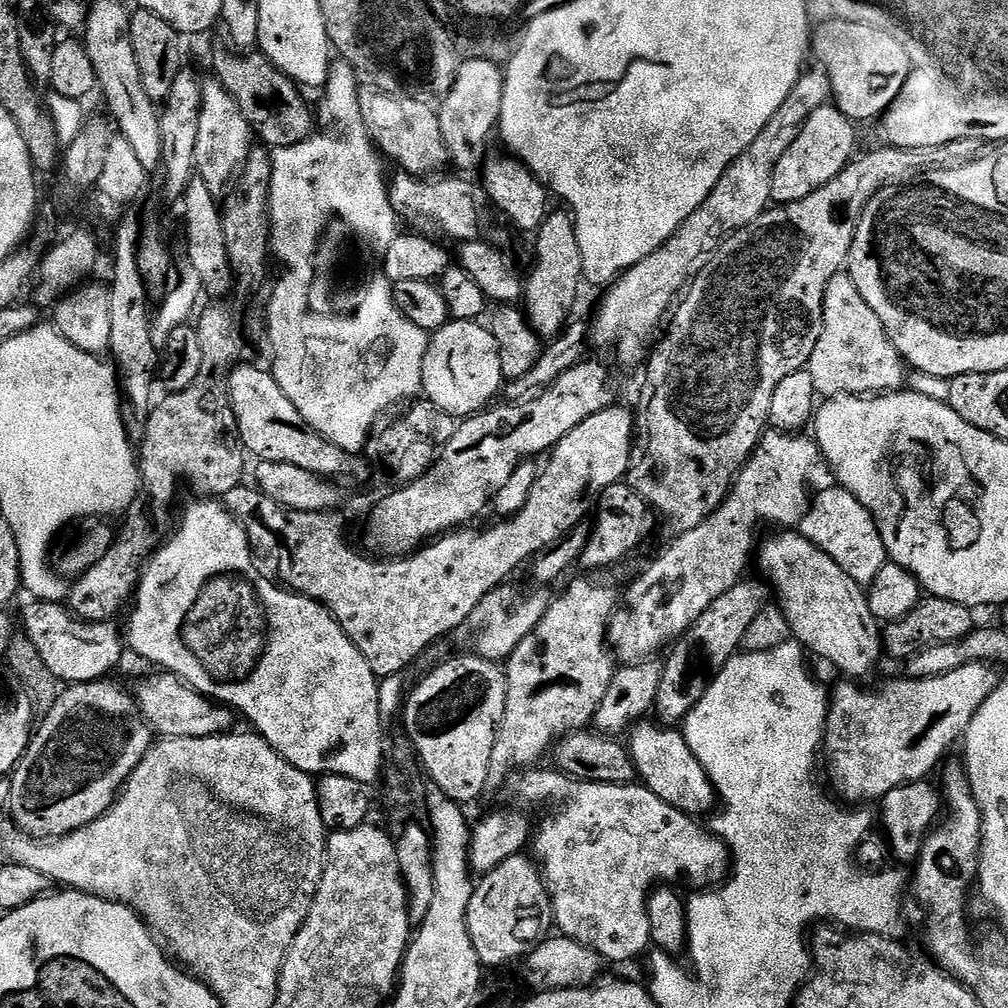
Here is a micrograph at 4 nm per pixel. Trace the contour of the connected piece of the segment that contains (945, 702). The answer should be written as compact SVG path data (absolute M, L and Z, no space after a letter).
M988 662L967 664L958 670L950 670L950 674L938 678L892 680L881 692L859 688L856 685L859 683L856 682L844 682L848 684L840 684L836 689L833 687L828 702L828 721L824 727L822 748L826 756L828 752L828 776L836 787L835 795L844 802L860 802L856 800L880 802L896 787L931 777L931 772L936 767L936 771L941 767L945 759L943 756L955 744L957 747L958 741L970 726L982 702L986 702L989 694L1000 685L1002 676L995 670L997 671Z

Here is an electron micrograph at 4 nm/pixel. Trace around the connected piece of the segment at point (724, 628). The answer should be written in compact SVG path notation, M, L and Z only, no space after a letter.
M741 579L740 583L730 586L726 594L721 594L715 602L710 602L710 606L702 610L702 614L688 627L688 631L675 641L671 649L672 657L662 666L664 673L658 686L654 709L655 715L660 715L661 717L657 717L665 725L679 725L688 717L690 710L694 710L716 673L721 672L726 662L730 662L741 651L740 643L742 638L746 638L750 622L754 622L754 618L758 618L758 614L769 603L769 585L759 579L748 579Z

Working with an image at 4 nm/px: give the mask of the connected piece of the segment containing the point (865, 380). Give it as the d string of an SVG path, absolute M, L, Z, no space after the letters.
M841 274L830 280L824 299L822 314L824 329L818 338L818 346L814 346L814 354L808 359L808 372L813 376L814 390L824 398L838 396L867 396L899 392L906 384L906 365L900 351L886 334L878 314L866 306L866 298L858 294L858 286L854 286L851 276Z

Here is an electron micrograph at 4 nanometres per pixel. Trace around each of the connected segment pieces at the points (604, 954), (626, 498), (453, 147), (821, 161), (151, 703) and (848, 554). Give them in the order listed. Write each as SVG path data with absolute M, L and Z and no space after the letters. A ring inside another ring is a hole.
M533 767L523 776L530 803L553 804L552 813L545 818L544 825L535 829L534 856L552 896L555 927L571 940L597 952L605 961L643 957L649 951L652 939L648 893L661 882L668 886L675 885L675 880L688 879L696 890L719 885L730 872L728 847L707 827L699 828L693 817L662 802L658 794L639 782L591 784L589 780L574 780L559 770L544 767Z
M627 482L605 488L594 508L596 529L591 529L588 545L579 558L579 567L608 568L624 560L652 532L654 513L648 503Z
M465 59L459 63L450 91L439 103L439 126L449 157L458 167L470 170L483 163L486 140L497 129L501 116L504 72L501 65L492 60Z
M835 106L818 109L802 125L800 133L794 138L790 150L782 154L774 170L772 199L776 204L789 204L806 198L814 190L826 186L847 164L851 164L856 152L857 125L840 113ZM856 152L856 153L855 153Z
M161 671L156 675L160 676L148 676L134 688L136 707L148 721L153 733L164 738L210 738L233 731L232 723L238 720L238 716L231 708L194 690L185 680L180 680L171 672Z
M831 487L813 497L806 518L798 525L798 531L837 562L846 574L850 574L862 586L868 586L889 561L881 532L876 519L862 506L862 502L845 488Z

